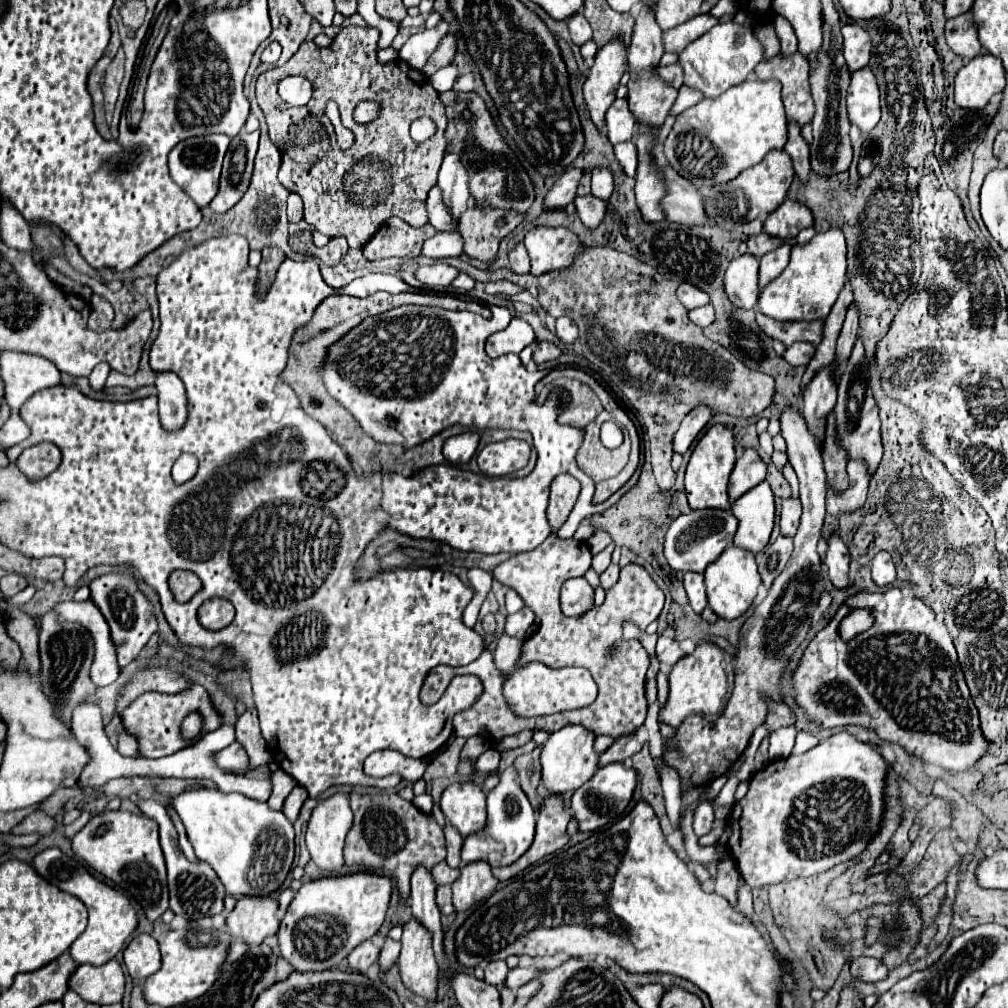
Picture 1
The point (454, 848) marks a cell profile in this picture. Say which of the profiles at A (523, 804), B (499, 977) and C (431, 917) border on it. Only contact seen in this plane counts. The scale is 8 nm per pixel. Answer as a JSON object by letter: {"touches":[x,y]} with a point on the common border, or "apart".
{"A":{"touches":[460,851]},"B":"apart","C":"apart"}

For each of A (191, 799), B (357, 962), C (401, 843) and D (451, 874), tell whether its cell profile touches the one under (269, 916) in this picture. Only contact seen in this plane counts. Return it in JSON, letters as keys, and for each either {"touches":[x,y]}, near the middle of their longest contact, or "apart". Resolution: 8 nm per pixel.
{"A":{"touches":[254,895]},"B":"apart","C":"apart","D":"apart"}

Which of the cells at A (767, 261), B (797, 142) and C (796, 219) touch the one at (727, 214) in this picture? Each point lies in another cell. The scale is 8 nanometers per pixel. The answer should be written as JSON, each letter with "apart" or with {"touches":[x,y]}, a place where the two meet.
{"A":"apart","B":{"touches":[791,160]},"C":{"touches":[777,207]}}

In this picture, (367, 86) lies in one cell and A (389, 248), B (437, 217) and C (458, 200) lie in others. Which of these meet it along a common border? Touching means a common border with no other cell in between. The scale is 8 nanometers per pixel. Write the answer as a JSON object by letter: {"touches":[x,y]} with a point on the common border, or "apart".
{"A":{"touches":[400,219]},"B":{"touches":[425,202]},"C":{"touches":[439,168]}}

